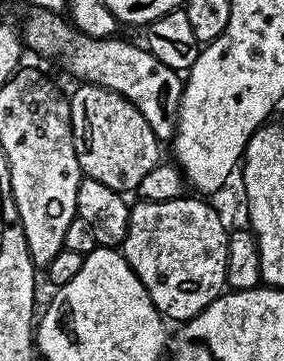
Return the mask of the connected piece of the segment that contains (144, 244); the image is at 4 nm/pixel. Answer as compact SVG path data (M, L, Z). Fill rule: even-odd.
M179 198L170 201L150 201L141 199L139 202L131 205L128 213L128 233L122 245L122 251L128 260L129 266L134 270L134 274L142 282L142 286L150 294L152 305L160 311L161 317L172 320L180 320L179 322L187 322L193 320L203 308L210 306L210 302L214 302L225 291L226 285L226 250L228 249L228 233L221 225L218 214L212 209L209 201L204 198L196 198L200 200L186 200L187 198Z

